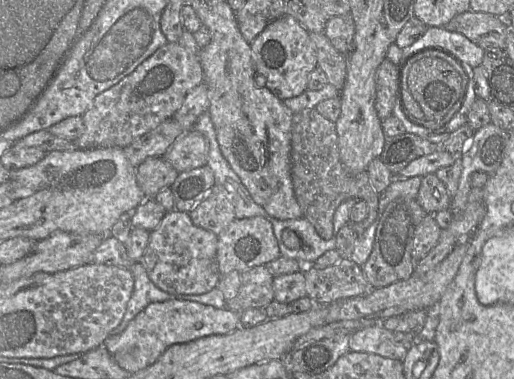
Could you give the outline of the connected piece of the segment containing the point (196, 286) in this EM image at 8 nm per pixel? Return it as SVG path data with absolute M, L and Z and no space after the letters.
M170 211L150 232L146 250L139 261L151 282L174 295L201 295L218 286L218 236L193 225L187 212Z

